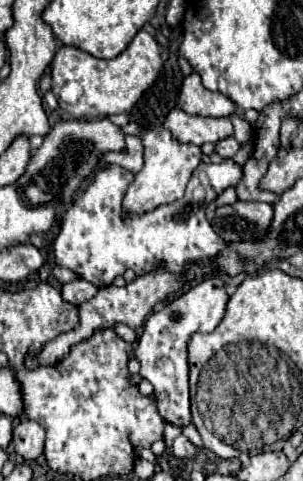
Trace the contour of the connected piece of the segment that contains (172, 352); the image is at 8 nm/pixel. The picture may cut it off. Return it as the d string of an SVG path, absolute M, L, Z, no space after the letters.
M213 275L187 293L169 301L163 309L155 311L147 321L145 329L135 347L135 359L141 363L141 377L149 379L155 387L155 401L161 417L167 423L185 427L191 423L189 413L189 363L187 343L193 333L211 333L225 315L229 295L221 277Z

